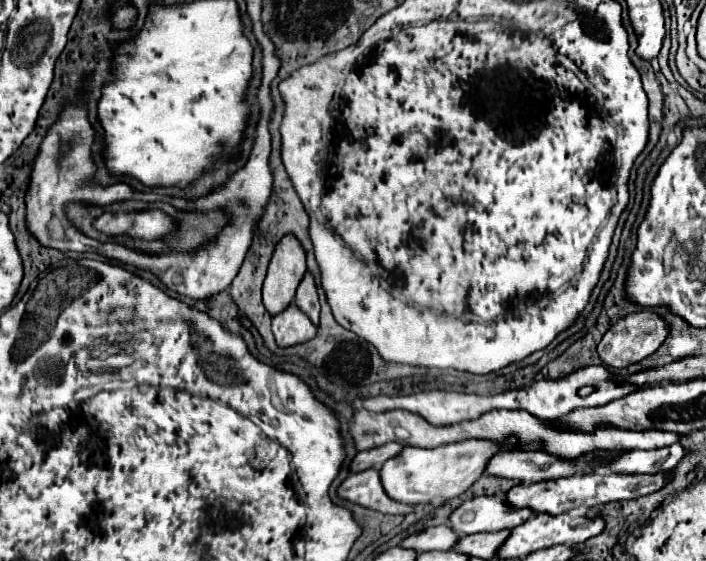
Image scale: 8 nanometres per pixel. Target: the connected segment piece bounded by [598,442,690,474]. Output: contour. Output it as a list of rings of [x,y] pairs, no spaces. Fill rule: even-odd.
[[[680,442],[672,446],[664,446],[660,450],[636,450],[628,452],[622,458],[616,458],[616,462],[604,466],[598,470],[598,474],[608,472],[622,472],[622,474],[656,474],[658,470],[672,470],[678,466],[680,458],[688,456],[690,450],[684,450]]]

